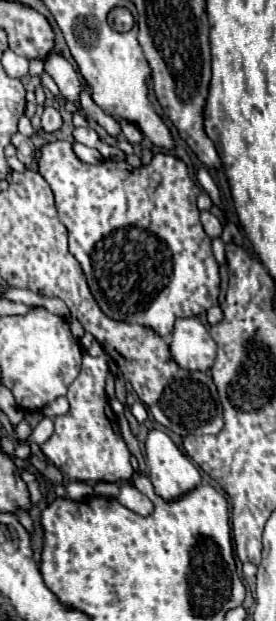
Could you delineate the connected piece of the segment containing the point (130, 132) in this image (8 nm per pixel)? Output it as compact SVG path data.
M122 119L122 121L120 121L120 127L122 127L122 135L124 135L130 143L142 143L142 131L140 131L134 123Z

